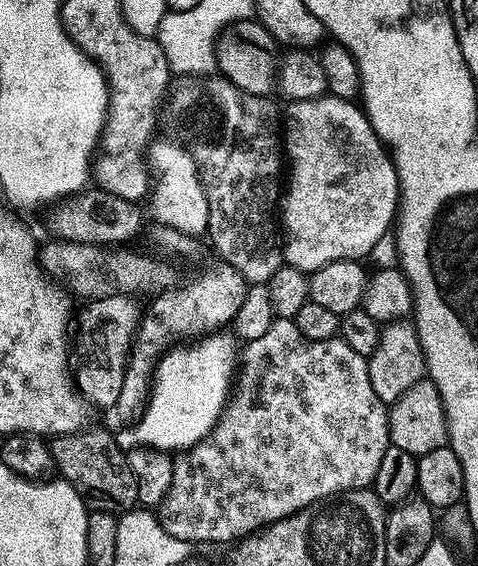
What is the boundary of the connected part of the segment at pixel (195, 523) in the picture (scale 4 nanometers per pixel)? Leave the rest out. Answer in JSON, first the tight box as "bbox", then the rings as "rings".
{"bbox":[159,317,389,544],"rings":[[[274,317],[271,328],[263,332],[255,340],[244,343],[239,354],[239,373],[235,378],[235,389],[221,414],[220,420],[213,426],[213,431],[201,442],[190,446],[188,450],[178,453],[173,463],[173,479],[171,488],[159,507],[159,517],[163,528],[175,537],[190,544],[197,542],[229,542],[234,543],[252,532],[260,531],[270,522],[278,522],[281,518],[289,518],[301,510],[344,495],[346,492],[361,492],[372,487],[375,476],[379,472],[379,463],[383,460],[383,452],[387,452],[389,440],[389,412],[387,404],[375,396],[375,388],[371,388],[369,375],[369,359],[359,356],[341,337],[327,340],[307,340],[303,332],[293,323],[291,318]]]}

